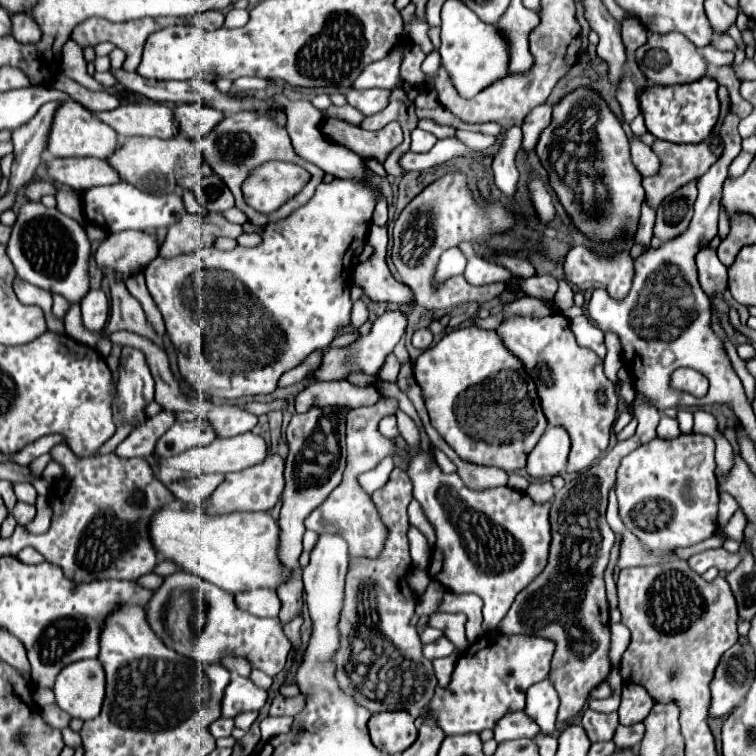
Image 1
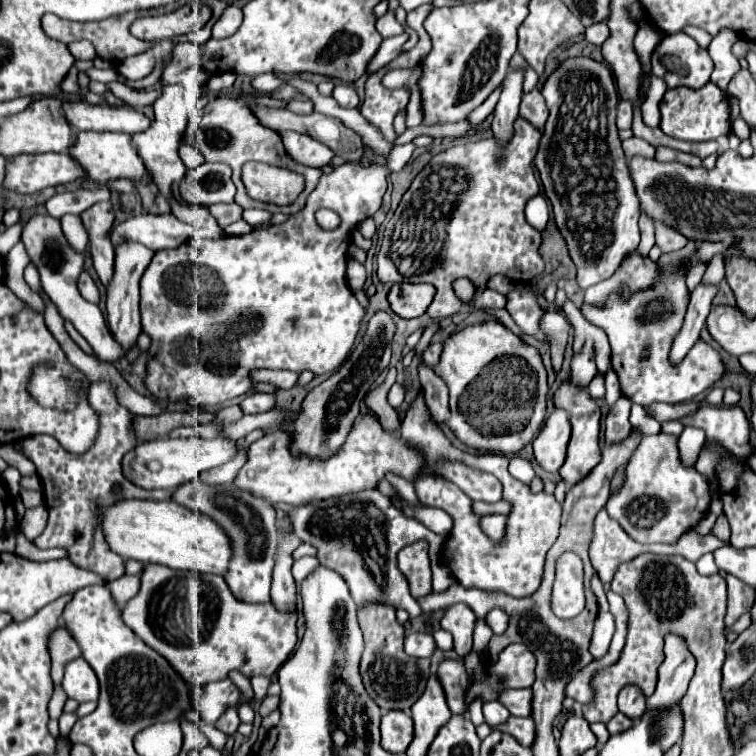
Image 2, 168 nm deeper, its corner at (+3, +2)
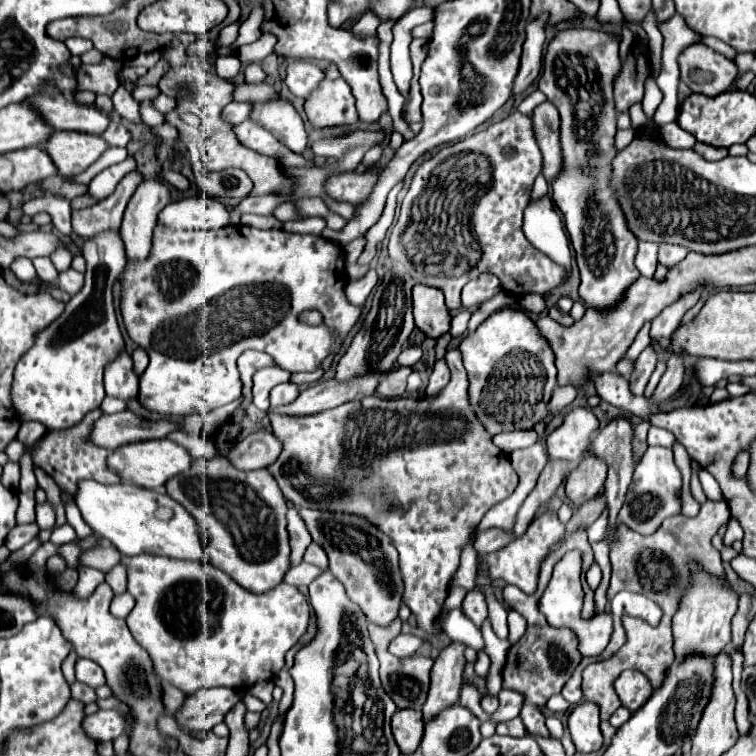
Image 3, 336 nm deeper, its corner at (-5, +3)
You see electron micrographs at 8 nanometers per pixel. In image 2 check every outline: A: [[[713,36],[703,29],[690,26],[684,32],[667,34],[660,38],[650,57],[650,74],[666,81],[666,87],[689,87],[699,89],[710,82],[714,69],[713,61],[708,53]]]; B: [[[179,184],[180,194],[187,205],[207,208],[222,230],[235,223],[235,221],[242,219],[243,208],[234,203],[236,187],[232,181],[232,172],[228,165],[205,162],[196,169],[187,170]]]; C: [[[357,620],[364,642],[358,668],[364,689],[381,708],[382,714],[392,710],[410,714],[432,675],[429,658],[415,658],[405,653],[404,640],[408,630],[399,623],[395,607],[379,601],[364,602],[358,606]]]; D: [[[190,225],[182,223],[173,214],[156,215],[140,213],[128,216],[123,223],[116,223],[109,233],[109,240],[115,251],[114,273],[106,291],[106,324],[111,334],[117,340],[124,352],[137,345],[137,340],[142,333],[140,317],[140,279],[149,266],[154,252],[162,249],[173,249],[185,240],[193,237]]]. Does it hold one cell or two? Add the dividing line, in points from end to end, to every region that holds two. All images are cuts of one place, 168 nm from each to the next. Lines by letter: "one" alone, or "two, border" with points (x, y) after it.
A: two, border (684, 32), (696, 41), (707, 49)
B: two, border (233, 202), (216, 202), (206, 207)
C: one
D: two, border (114, 248), (121, 243), (132, 241), (143, 244), (153, 252)

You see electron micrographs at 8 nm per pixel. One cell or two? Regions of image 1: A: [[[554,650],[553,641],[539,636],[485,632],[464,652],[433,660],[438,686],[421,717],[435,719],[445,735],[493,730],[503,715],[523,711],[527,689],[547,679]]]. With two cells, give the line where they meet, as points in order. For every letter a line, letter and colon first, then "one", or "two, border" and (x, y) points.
A: two, border (460, 653), (451, 672), (449, 683), (444, 687), (438, 686)

